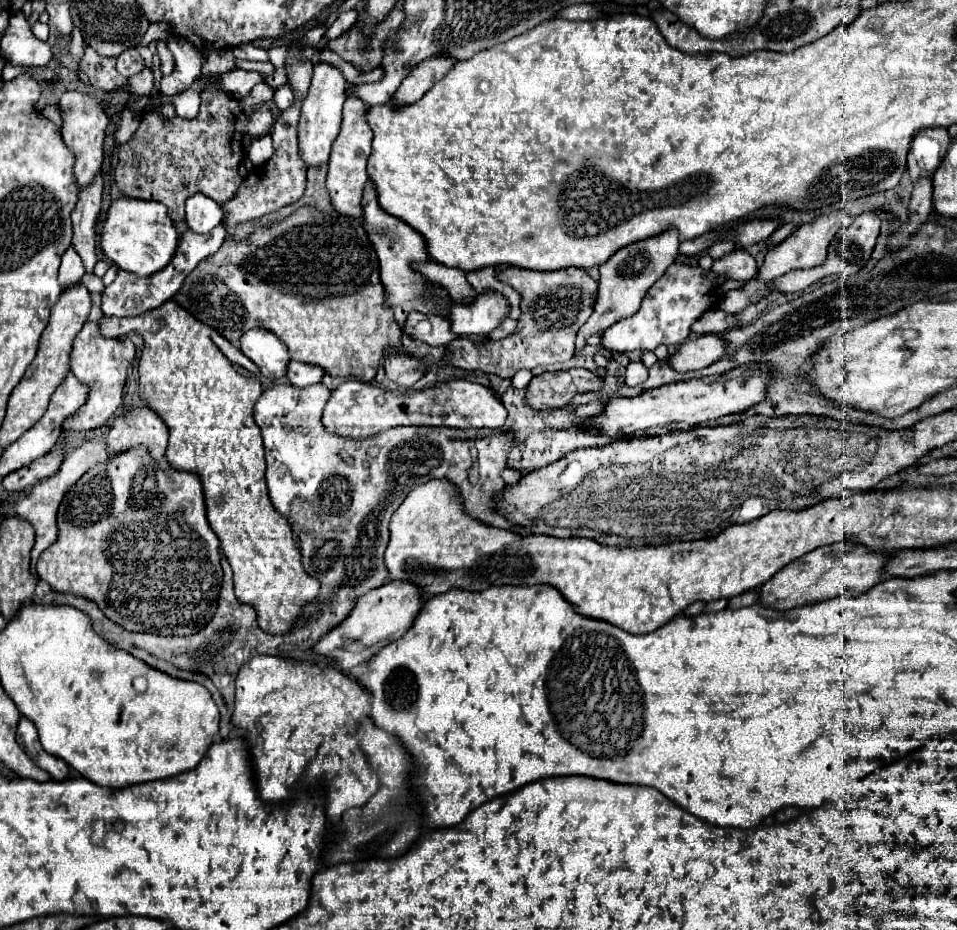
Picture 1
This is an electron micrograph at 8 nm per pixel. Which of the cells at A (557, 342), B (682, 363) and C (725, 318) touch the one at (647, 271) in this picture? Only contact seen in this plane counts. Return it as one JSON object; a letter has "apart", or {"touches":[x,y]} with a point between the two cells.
{"A":{"touches":[587,319]},"B":"apart","C":"apart"}

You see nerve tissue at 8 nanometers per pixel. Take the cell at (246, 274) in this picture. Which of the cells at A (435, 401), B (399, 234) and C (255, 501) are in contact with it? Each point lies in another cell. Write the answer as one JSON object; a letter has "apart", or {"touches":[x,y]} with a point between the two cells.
{"A":{"touches":[360,380]},"B":{"touches":[378,261]},"C":{"touches":[192,314]}}

